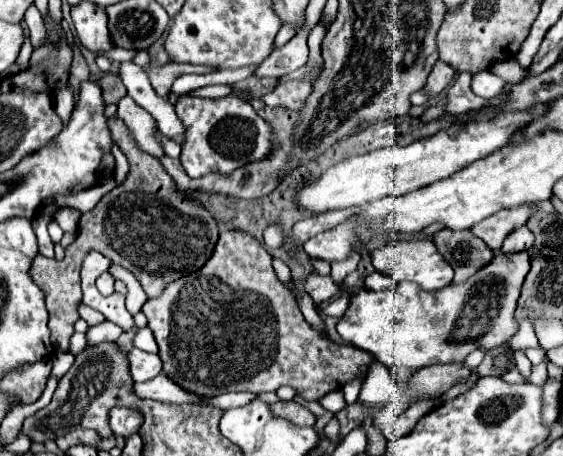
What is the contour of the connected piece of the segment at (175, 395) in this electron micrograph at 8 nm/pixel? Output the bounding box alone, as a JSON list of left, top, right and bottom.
[132,373,204,403]

